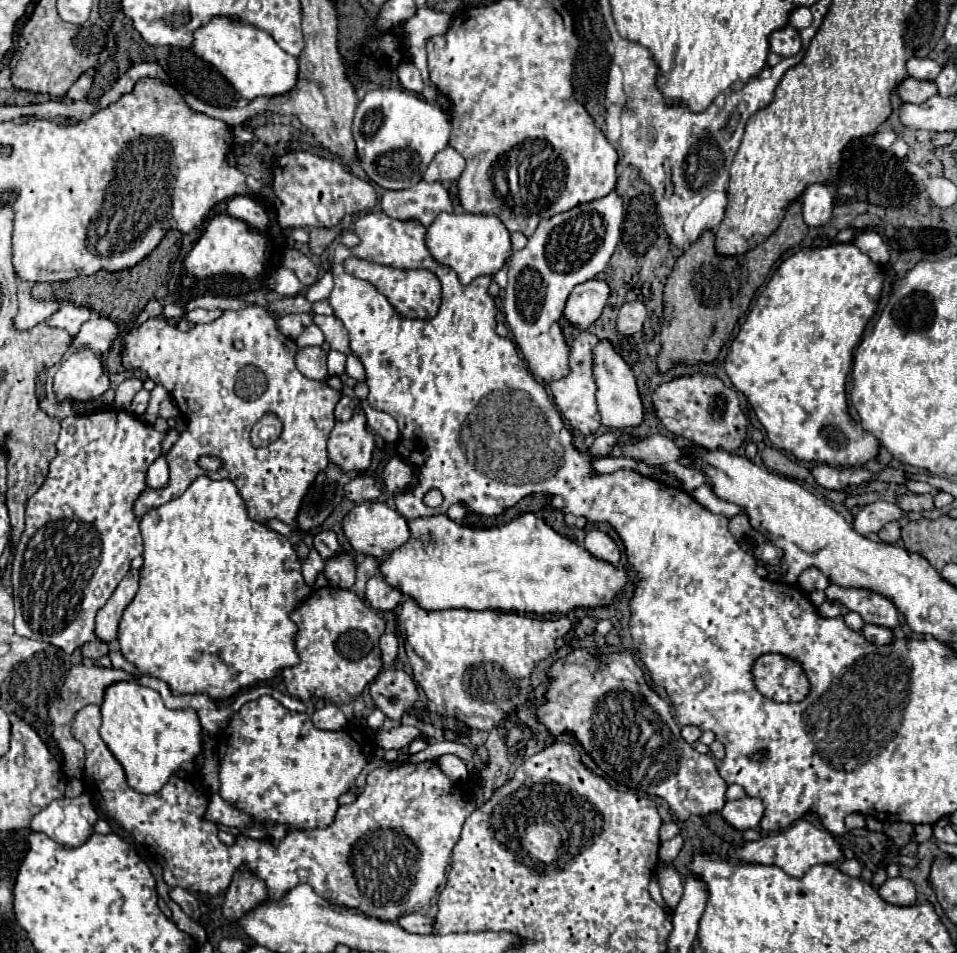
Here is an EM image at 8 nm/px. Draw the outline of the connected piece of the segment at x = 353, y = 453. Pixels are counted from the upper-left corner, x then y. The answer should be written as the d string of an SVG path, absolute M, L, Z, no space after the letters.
M357 412L347 422L337 422L327 442L329 460L345 470L357 470L357 472L369 468L373 448L375 448L375 438L367 430L363 412Z

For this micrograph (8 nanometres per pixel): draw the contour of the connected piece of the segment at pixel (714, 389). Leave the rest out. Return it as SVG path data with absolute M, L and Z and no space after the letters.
M687 374L681 378L673 378L669 382L659 384L653 394L651 402L657 414L657 420L677 436L683 436L699 446L709 450L723 446L727 452L737 452L747 436L747 418L741 412L737 390L723 384L713 374Z

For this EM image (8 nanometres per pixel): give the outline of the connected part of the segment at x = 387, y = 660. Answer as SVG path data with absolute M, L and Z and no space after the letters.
M385 632L381 636L381 654L383 654L383 664L391 664L397 658L397 650L399 650L399 640L395 634Z

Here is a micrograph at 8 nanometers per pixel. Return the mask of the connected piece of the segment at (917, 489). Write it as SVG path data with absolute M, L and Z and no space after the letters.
M909 480L909 482L903 482L903 486L905 486L909 492L913 492L913 494L925 494L925 492L937 494L937 490L931 488L927 482L915 482L915 480Z

